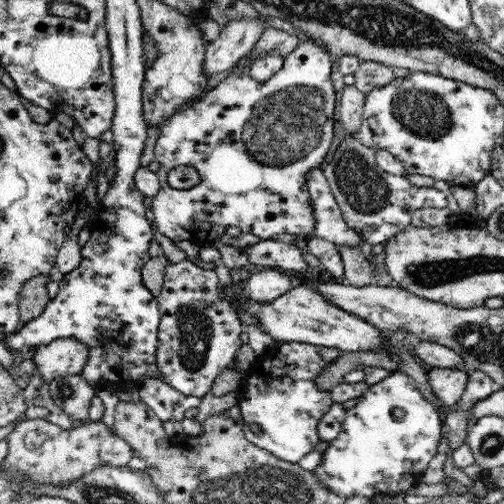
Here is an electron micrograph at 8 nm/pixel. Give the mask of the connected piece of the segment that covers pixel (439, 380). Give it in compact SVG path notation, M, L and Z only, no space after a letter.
M436 367L426 375L434 394L448 407L459 402L469 380L469 371L464 369Z

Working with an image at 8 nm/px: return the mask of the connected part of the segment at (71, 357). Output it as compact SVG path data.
M61 338L30 351L28 357L34 361L40 377L50 384L56 378L80 373L86 366L88 350L78 340Z

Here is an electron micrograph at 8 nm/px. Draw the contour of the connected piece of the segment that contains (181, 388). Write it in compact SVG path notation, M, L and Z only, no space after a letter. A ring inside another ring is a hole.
M184 259L179 263L169 263L166 266L161 293L157 296L161 314L158 340L156 347L156 364L159 366L160 375L164 376L161 382L168 384L174 390L186 396L199 399L212 390L215 378L224 368L233 364L236 350L242 345L243 323L238 318L238 313L233 309L227 295L223 294L219 276L213 269L202 269L194 263Z

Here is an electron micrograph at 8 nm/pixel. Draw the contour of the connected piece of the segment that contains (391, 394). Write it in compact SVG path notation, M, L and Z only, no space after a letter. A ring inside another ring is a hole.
M396 370L388 375L382 382L370 386L363 396L358 396L355 407L346 410L340 432L336 438L329 441L322 466L312 472L320 484L332 490L336 496L344 497L344 500L352 495L372 499L390 493L405 493L408 488L422 481L424 469L438 452L443 434L443 414L424 399L416 388L415 381L406 373ZM393 408L401 408L404 411L404 416L399 421L392 417Z

